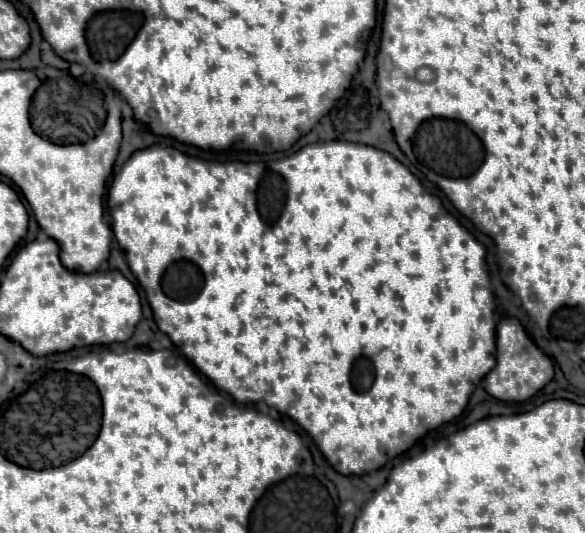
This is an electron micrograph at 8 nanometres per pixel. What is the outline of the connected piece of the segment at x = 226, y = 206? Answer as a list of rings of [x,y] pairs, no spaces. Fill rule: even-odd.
[[[333,140],[333,142],[323,142],[323,144],[307,144],[303,146],[299,152],[285,156],[281,160],[273,160],[273,162],[211,162],[211,160],[199,160],[195,156],[183,154],[181,150],[173,148],[173,146],[149,146],[143,150],[137,150],[131,154],[131,158],[123,164],[121,172],[115,176],[113,186],[109,190],[109,208],[111,208],[111,226],[113,226],[113,234],[119,242],[119,246],[123,248],[123,252],[127,254],[127,262],[129,268],[133,270],[133,274],[137,276],[137,280],[141,282],[147,300],[153,308],[155,314],[155,322],[157,326],[173,340],[175,346],[179,346],[183,350],[183,354],[195,362],[195,366],[199,368],[199,372],[203,372],[211,382],[215,382],[215,386],[227,394],[231,394],[237,402],[243,404],[257,404],[257,402],[267,402],[267,406],[277,408],[279,412],[291,416],[301,428],[305,428],[315,444],[319,446],[319,450],[325,454],[325,458],[329,460],[329,464],[333,464],[333,468],[343,474],[343,476],[351,476],[351,474],[367,474],[373,470],[379,470],[381,466],[385,466],[391,458],[395,458],[397,454],[403,454],[405,450],[409,450],[421,436],[425,436],[425,432],[439,428],[441,424],[457,418],[467,402],[471,392],[475,390],[475,386],[485,378],[485,374],[495,366],[497,362],[497,348],[495,348],[495,320],[493,320],[493,310],[495,310],[495,298],[491,292],[491,280],[487,274],[487,266],[485,266],[485,256],[487,256],[487,248],[467,230],[459,224],[459,220],[455,220],[451,214],[445,212],[443,202],[439,196],[429,194],[421,182],[413,176],[413,172],[403,166],[399,160],[395,160],[389,152],[367,146],[367,144],[355,144],[355,142],[345,142],[345,140]]]

